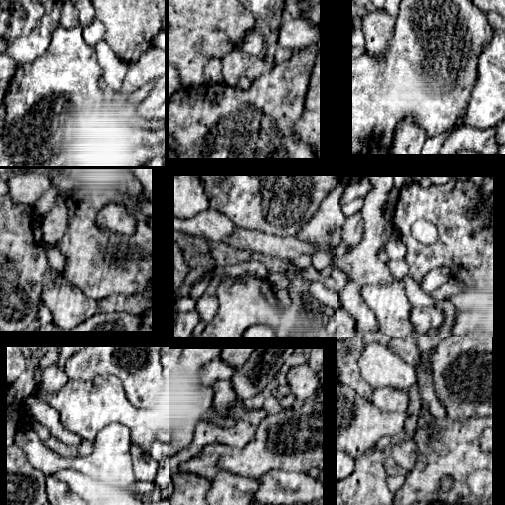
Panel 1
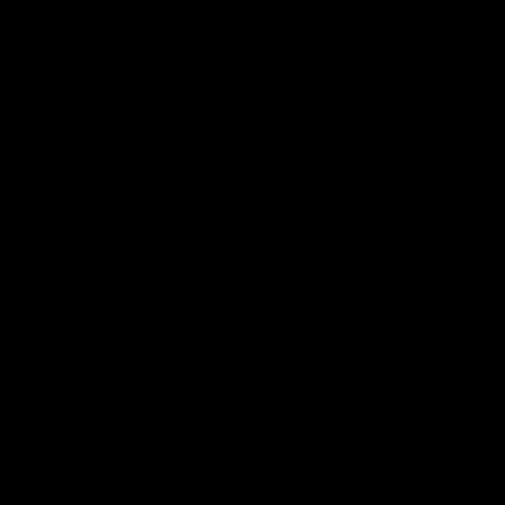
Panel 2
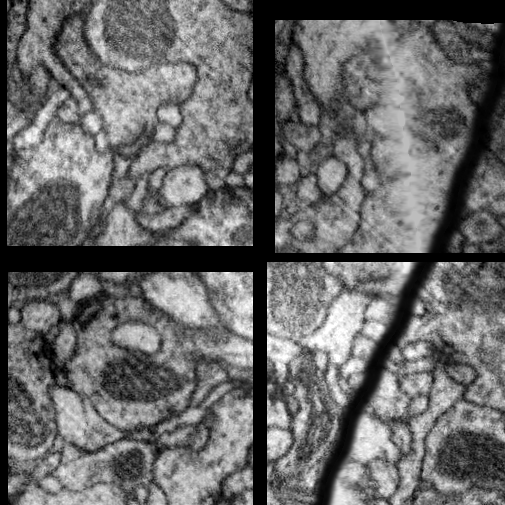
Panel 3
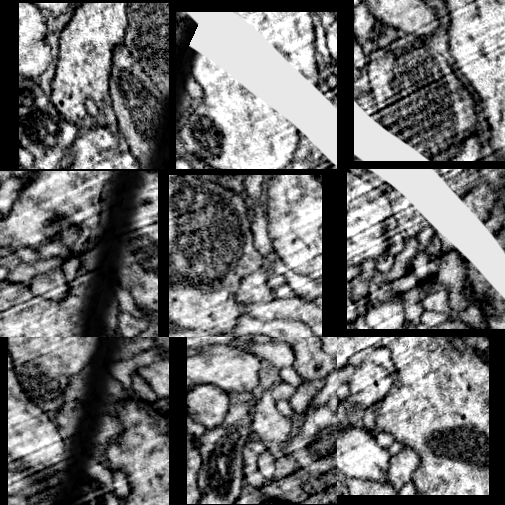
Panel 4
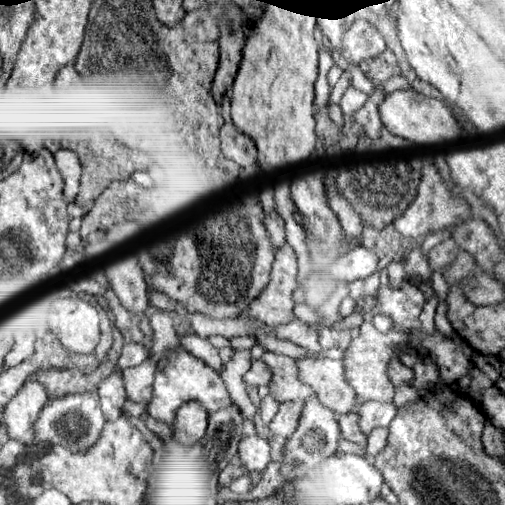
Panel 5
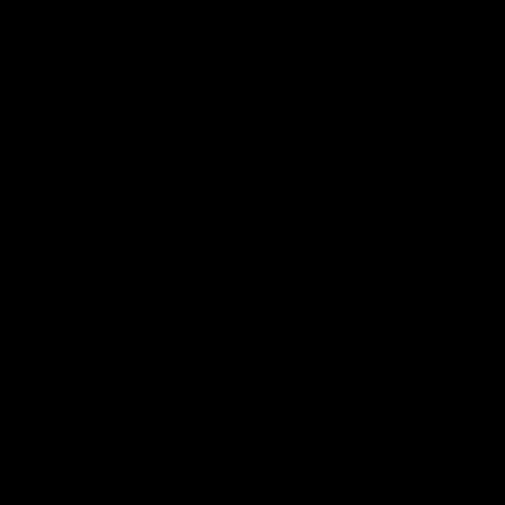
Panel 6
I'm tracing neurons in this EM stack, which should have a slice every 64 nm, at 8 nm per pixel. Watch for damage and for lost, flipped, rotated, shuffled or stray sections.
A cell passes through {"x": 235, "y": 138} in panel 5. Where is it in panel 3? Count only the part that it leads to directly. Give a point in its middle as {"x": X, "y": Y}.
{"x": 305, "y": 138}

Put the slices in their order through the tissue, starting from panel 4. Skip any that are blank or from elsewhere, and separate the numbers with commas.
4, 5, 1, 3

